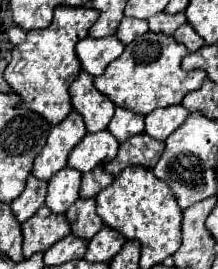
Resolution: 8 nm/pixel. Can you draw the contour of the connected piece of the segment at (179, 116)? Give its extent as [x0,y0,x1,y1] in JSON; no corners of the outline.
[145,104,189,140]

